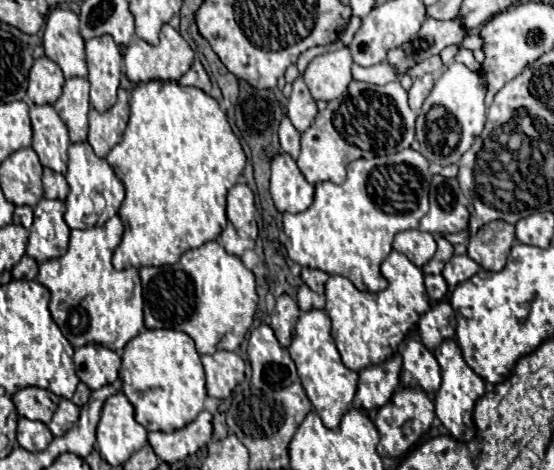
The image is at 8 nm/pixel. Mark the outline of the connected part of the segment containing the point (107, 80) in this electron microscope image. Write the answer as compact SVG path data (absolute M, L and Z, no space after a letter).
M110 35L86 41L86 63L90 81L90 105L108 111L116 103L116 89L122 75L122 55Z

